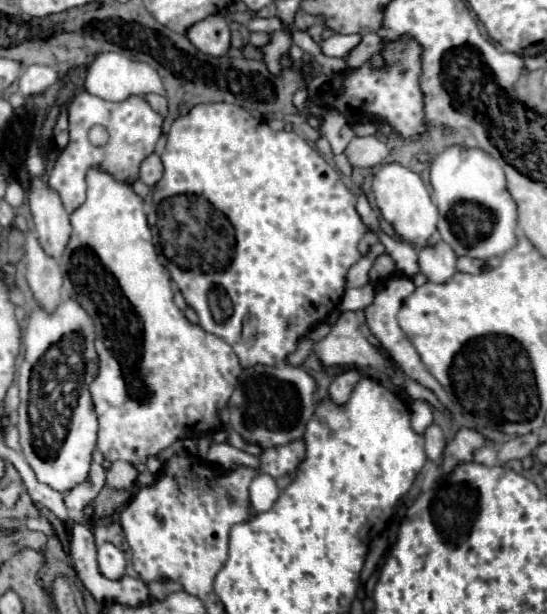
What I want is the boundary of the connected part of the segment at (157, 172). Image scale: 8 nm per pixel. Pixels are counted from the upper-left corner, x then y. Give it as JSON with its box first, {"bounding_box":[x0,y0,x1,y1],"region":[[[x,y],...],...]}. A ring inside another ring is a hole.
{"bounding_box":[141,155,163,187],"region":[[[149,155],[143,163],[141,163],[141,181],[145,183],[145,185],[149,185],[149,187],[153,187],[159,179],[161,179],[161,175],[163,175],[163,163],[161,163],[161,159],[159,159],[159,155]]]}

